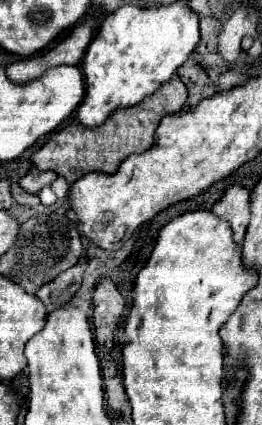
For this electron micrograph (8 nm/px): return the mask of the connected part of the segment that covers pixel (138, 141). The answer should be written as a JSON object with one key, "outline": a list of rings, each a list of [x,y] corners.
{"outline":[[[174,75],[170,81],[160,85],[160,89],[156,89],[156,93],[152,97],[146,97],[136,107],[114,111],[108,117],[108,121],[100,127],[86,129],[86,127],[80,127],[78,123],[68,123],[68,125],[56,129],[52,133],[52,137],[48,139],[48,143],[42,145],[42,149],[38,149],[34,153],[32,161],[40,171],[50,169],[50,171],[58,173],[60,177],[64,177],[70,185],[86,173],[94,173],[94,171],[116,173],[118,165],[126,157],[130,157],[134,153],[144,153],[146,149],[150,149],[154,145],[154,133],[156,133],[160,119],[164,115],[180,113],[186,99],[188,99],[188,89],[180,81],[180,77]]]}

